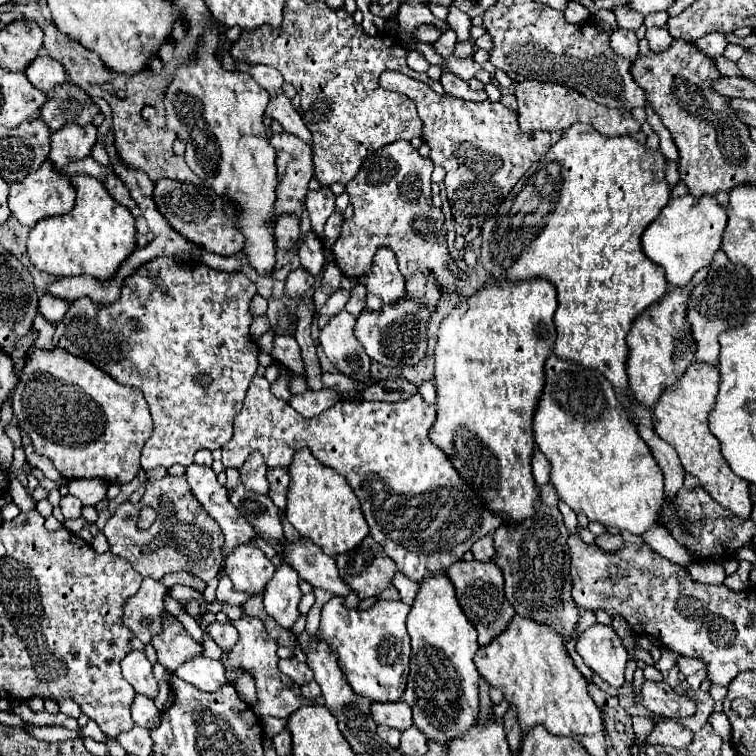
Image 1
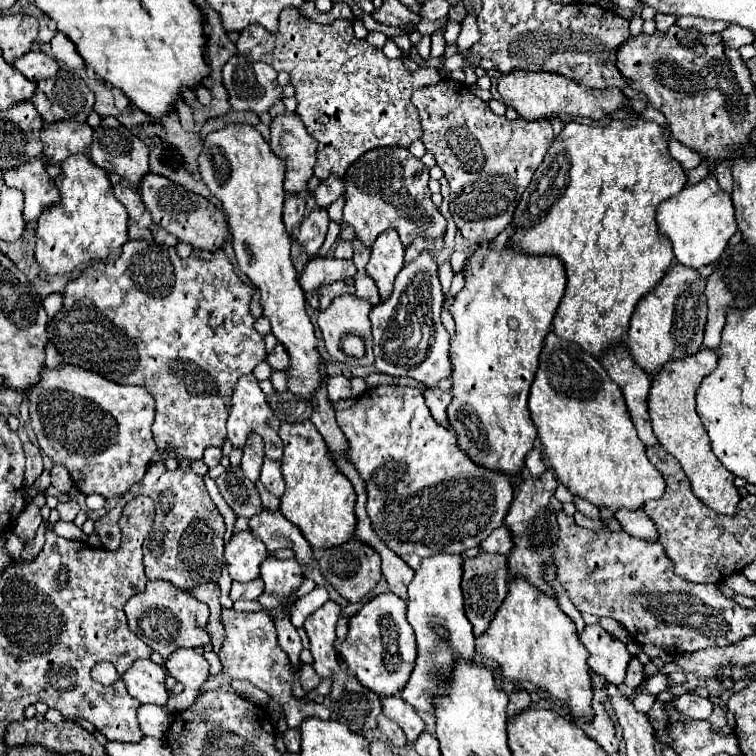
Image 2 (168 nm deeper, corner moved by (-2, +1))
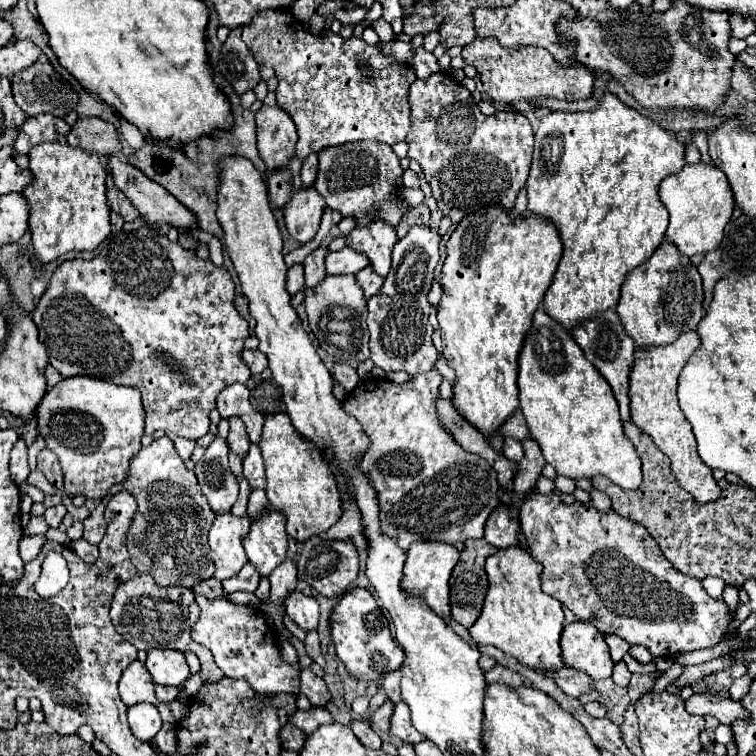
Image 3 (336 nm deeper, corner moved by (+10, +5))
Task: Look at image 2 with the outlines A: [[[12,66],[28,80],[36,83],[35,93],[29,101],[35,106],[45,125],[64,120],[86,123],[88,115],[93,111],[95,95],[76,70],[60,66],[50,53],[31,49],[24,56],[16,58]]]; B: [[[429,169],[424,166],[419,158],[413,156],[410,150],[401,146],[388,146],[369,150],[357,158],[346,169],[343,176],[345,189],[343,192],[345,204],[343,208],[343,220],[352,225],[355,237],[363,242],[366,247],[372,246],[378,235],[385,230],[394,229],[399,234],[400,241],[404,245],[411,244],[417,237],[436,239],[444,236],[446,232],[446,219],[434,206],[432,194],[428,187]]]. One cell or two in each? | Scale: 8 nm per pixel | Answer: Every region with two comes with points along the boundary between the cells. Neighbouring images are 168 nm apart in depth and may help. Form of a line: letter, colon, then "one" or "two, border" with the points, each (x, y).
A: two, border (60, 66), (53, 75), (40, 79), (36, 83)
B: one

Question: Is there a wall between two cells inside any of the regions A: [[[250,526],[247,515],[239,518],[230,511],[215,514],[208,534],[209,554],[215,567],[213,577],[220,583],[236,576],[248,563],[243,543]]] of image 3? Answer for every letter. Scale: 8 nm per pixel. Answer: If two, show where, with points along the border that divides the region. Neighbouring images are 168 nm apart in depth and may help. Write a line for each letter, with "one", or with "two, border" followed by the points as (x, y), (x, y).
A: one

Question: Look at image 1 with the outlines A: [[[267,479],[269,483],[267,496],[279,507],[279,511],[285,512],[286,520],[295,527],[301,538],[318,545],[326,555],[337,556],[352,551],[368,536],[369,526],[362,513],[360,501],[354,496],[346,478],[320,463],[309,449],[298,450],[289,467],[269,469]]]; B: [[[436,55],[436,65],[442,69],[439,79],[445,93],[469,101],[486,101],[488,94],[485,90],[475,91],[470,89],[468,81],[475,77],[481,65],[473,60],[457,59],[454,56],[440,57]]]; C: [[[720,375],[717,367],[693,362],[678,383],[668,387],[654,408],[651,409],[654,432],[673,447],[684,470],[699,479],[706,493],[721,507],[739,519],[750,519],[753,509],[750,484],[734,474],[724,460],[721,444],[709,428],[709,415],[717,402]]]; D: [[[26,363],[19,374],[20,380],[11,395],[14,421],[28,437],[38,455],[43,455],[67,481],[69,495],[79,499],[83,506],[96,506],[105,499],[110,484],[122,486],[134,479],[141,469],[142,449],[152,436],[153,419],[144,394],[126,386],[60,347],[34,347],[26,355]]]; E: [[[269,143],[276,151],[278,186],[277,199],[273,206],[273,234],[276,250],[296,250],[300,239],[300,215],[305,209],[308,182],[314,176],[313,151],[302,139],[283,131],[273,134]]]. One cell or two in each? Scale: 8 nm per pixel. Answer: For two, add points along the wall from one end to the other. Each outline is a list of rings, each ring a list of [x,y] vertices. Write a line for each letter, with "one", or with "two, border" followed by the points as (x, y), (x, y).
A: two, border (287, 468), (289, 483), (287, 486), (285, 511)
B: two, border (445, 59), (444, 67), (466, 82)
C: one
D: two, border (69, 480), (73, 478), (103, 477), (111, 483)
E: two, border (299, 216), (295, 214), (281, 214), (273, 222)

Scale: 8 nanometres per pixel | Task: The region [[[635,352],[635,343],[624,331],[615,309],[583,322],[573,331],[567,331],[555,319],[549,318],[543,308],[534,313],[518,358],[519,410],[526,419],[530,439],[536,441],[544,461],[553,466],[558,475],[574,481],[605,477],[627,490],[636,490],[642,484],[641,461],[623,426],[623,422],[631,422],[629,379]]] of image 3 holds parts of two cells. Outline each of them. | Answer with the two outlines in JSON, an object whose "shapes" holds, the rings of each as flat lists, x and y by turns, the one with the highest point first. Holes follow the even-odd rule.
{"shapes":[[[543,308,534,313,531,329,524,340,518,358,519,410,526,419,530,439,536,441,544,461,556,469,560,476,580,480,595,477,608,478,610,483,627,490,636,490,644,480,641,461,624,432,619,404,612,388,598,370,584,357,584,352,555,319,549,318]],[[615,309,606,310,599,317,583,322,571,331,572,337,577,342,584,357,600,372,600,375,608,381,614,397,619,404,619,413,623,422,631,422,630,415,630,374,634,367,635,343,626,334]]]}

